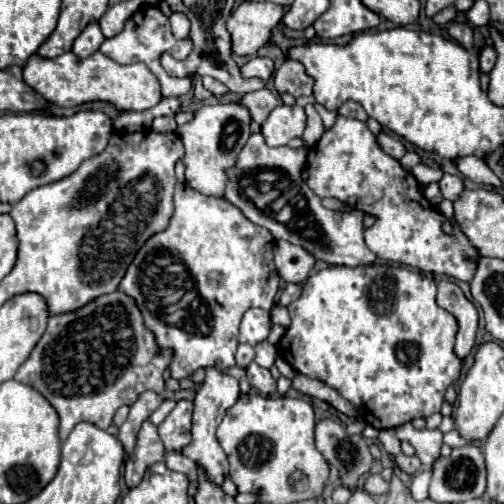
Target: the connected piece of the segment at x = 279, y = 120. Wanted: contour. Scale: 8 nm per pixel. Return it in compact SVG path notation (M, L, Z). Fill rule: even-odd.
M277 106L261 124L261 134L269 146L287 146L305 130L305 112L301 106Z

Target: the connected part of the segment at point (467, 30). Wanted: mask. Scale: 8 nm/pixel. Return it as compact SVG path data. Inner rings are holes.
M451 22L449 28L447 28L447 32L449 32L449 36L451 36L453 40L457 40L461 46L465 46L465 48L471 48L471 46L473 46L473 29L467 22Z

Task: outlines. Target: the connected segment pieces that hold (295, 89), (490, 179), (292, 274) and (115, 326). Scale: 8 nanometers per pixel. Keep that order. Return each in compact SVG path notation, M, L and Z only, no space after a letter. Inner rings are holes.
M285 60L281 68L275 72L275 86L277 90L289 92L291 96L311 96L313 94L313 80L305 74L305 68L297 60Z
M465 156L465 158L459 158L459 162L455 162L457 170L463 172L467 178L471 178L473 182L477 184L489 184L493 188L501 188L503 182L493 174L493 170L479 158L475 156Z
M285 240L275 242L275 266L285 282L305 282L315 262L315 256L311 256L305 248Z
M111 292L95 298L93 302L85 304L75 312L51 316L45 334L33 348L27 362L17 370L15 380L35 388L49 400L49 404L55 408L61 420L59 438L67 440L69 432L79 422L89 422L101 430L107 430L111 426L111 420L117 408L131 406L145 390L153 390L161 394L165 390L163 372L171 360L171 352L163 352L163 354L157 354L157 352L159 350L157 350L155 338L143 326L143 318L135 300L125 296L123 292Z

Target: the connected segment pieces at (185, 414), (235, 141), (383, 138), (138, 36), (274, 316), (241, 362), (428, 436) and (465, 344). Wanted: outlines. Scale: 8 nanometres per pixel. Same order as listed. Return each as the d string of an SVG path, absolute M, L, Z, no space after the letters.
M181 400L171 410L171 414L157 426L159 436L167 450L179 452L183 446L191 442L191 414L193 414L193 402Z
M225 102L225 104L205 104L193 112L193 120L177 126L177 134L185 146L185 180L191 188L207 196L223 196L227 174L225 170L235 164L237 154L243 150L247 138L251 136L251 114L241 102Z
M379 132L379 134L377 134L377 142L379 142L379 146L381 146L389 156L393 156L395 160L399 160L399 158L405 154L405 146L403 146L403 142L401 142L397 136L391 136L391 134L387 134L387 132Z
M141 6L125 24L125 30L109 40L105 40L101 44L101 52L109 58L113 58L119 64L133 64L133 62L143 62L147 64L147 68L155 74L155 78L161 84L161 94L163 96L181 96L187 94L191 90L191 78L173 78L167 76L167 72L163 70L159 58L161 54L171 54L173 58L187 58L191 52L193 44L191 40L175 40L175 36L171 34L171 26L169 26L169 18L165 14L161 14L161 10L157 6Z
M279 302L269 310L269 314L271 314L271 322L273 322L273 324L281 324L283 328L287 328L287 326L291 324L289 314L287 314L287 308L281 306Z
M239 344L237 348L237 354L235 354L235 360L237 360L237 366L239 368L247 368L251 364L251 360L255 358L255 350L251 344Z
M411 422L395 428L395 434L399 440L407 440L413 448L417 458L423 462L423 466L431 466L439 458L441 450L441 430L417 430L411 426Z
M441 280L437 284L437 304L457 318L459 332L457 332L457 342L455 342L455 354L459 358L465 358L475 344L477 308L473 306L473 302L465 298L461 288L449 280Z

